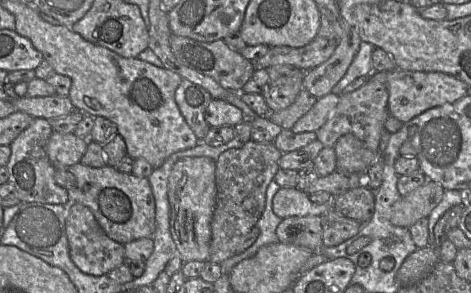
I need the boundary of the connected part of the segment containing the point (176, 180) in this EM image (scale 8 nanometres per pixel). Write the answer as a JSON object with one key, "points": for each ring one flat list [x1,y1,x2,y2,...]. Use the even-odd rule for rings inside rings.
{"points":[[186,157,172,167,168,180,170,231,177,255,184,261,208,261,211,221,216,204,215,161,209,157]]}

